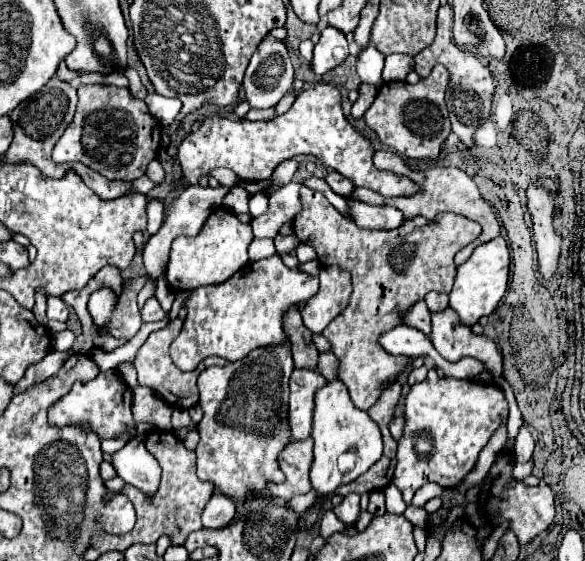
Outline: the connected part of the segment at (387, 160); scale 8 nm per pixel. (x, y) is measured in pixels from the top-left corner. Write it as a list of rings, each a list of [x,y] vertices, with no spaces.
[[[383,149],[383,151],[377,151],[377,153],[373,155],[373,163],[375,163],[375,167],[377,167],[379,171],[391,171],[391,173],[409,177],[413,183],[419,183],[419,185],[421,185],[421,191],[417,191],[415,195],[409,195],[409,197],[387,199],[387,197],[383,197],[383,195],[379,195],[379,193],[371,191],[371,189],[367,189],[367,187],[357,187],[351,197],[361,199],[361,201],[365,201],[365,203],[373,203],[373,205],[393,205],[393,207],[399,207],[399,209],[403,211],[405,219],[411,219],[411,217],[415,217],[415,215],[425,215],[427,219],[433,219],[437,213],[453,211],[453,213],[465,215],[467,219],[477,221],[477,223],[483,227],[483,233],[481,233],[475,241],[467,245],[465,249],[461,249],[461,251],[455,255],[455,263],[457,263],[457,265],[461,265],[461,263],[471,255],[471,251],[473,251],[477,245],[487,243],[487,241],[491,241],[495,235],[501,233],[501,225],[499,225],[499,219],[497,219],[493,207],[491,207],[489,203],[485,203],[485,199],[481,197],[481,193],[479,193],[475,181],[473,181],[471,177],[467,177],[461,169],[457,169],[457,167],[435,167],[435,169],[427,169],[427,171],[411,171],[411,169],[403,163],[403,159],[401,159],[399,155],[395,155],[395,153],[391,153],[391,151],[385,151],[385,149]]]

